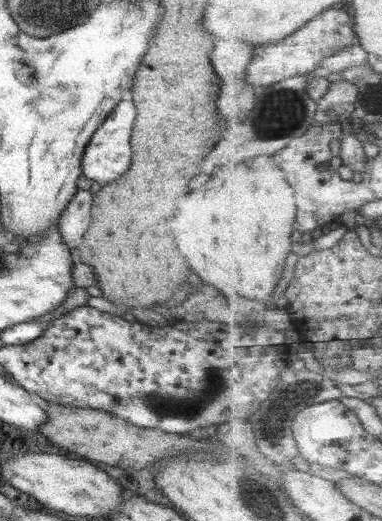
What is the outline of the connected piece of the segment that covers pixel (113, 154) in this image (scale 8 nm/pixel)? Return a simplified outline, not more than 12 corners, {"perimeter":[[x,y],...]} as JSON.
{"perimeter":[[122,100],[96,128],[82,175],[104,185],[127,172],[137,113]]}

